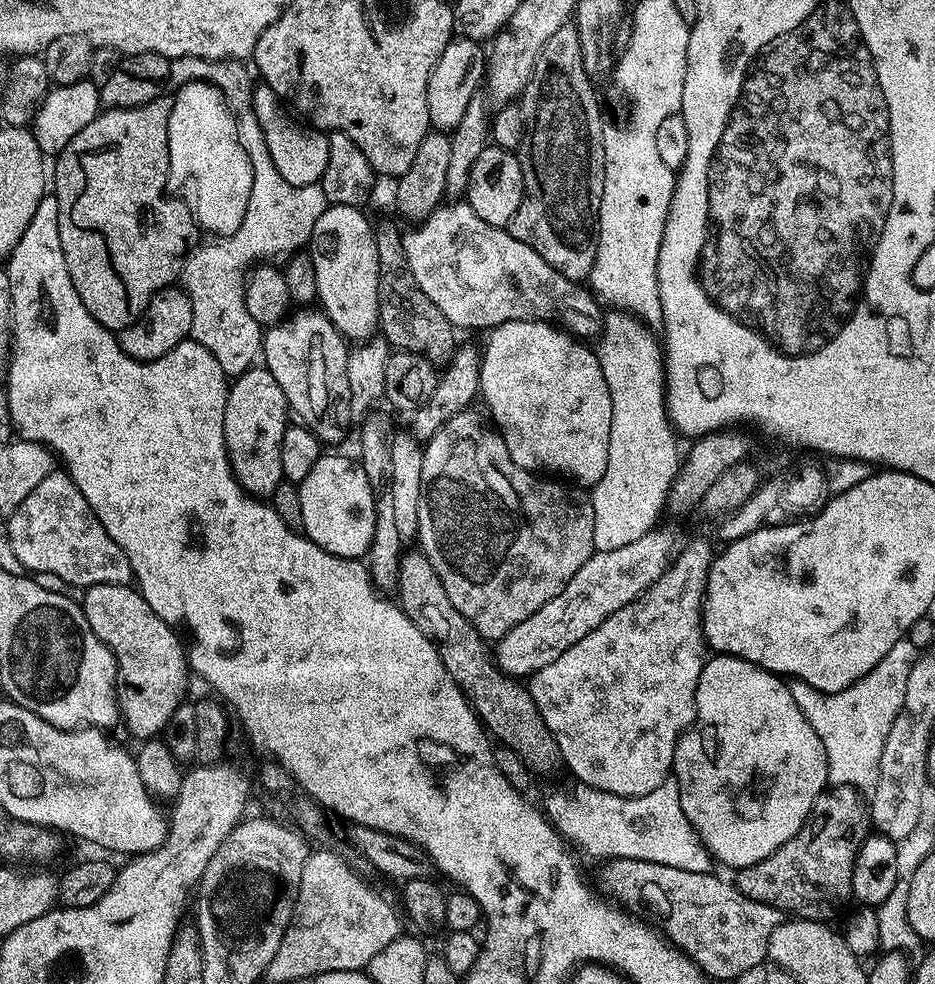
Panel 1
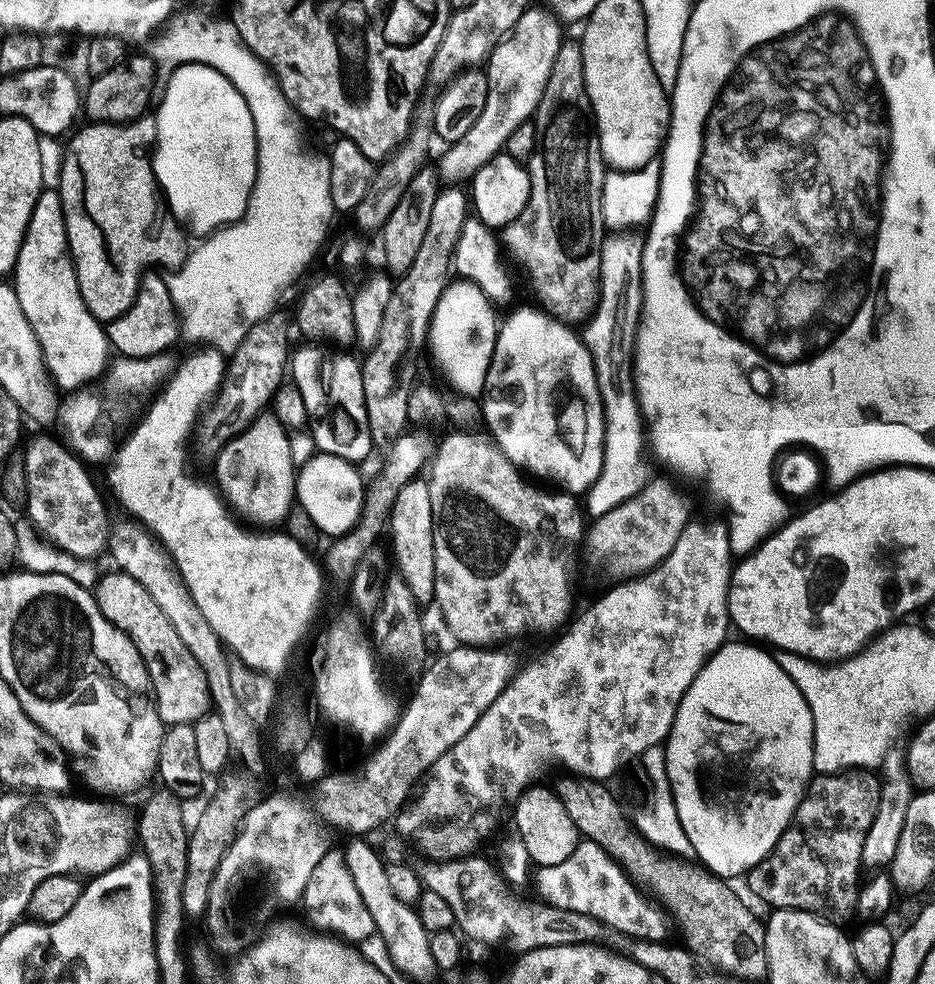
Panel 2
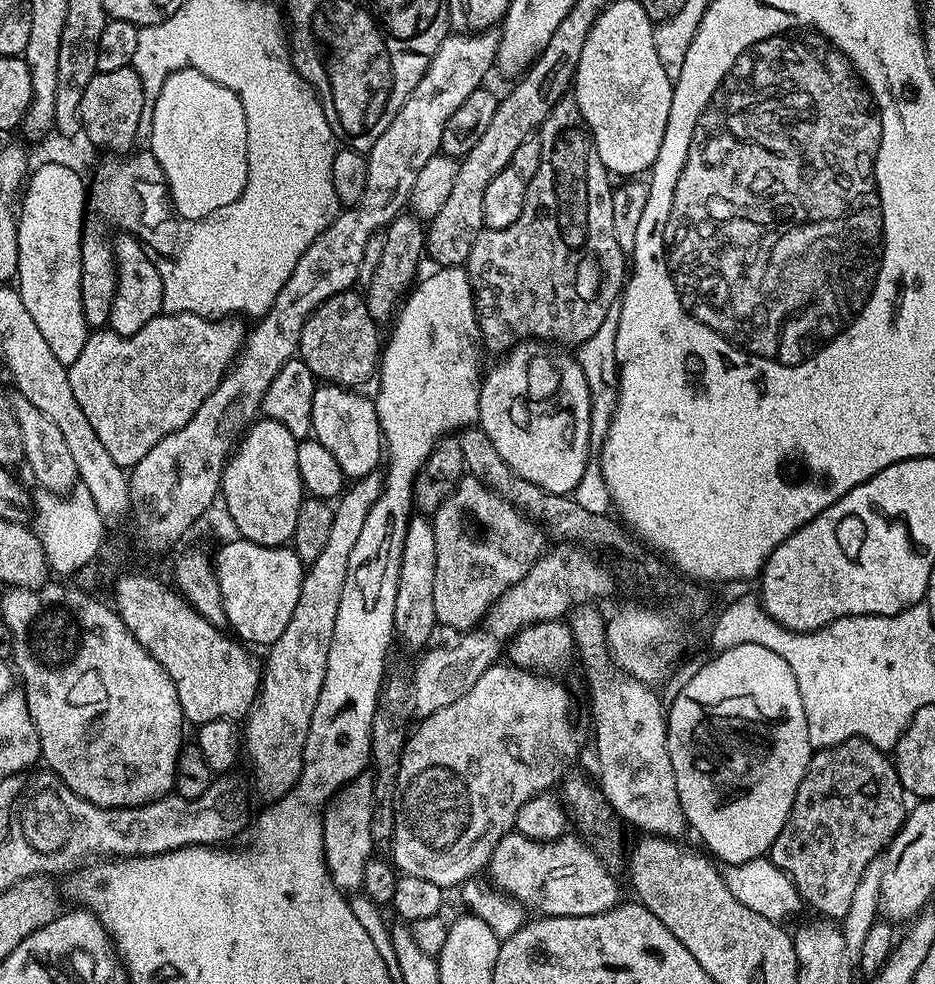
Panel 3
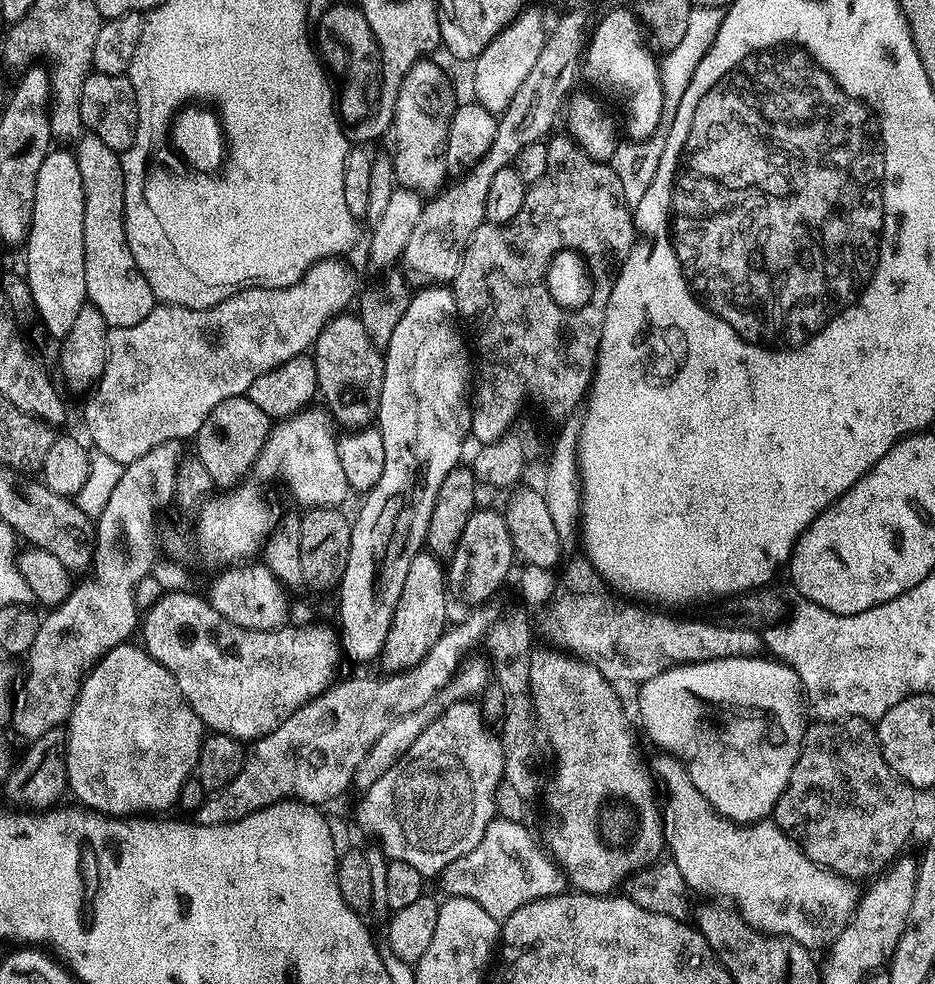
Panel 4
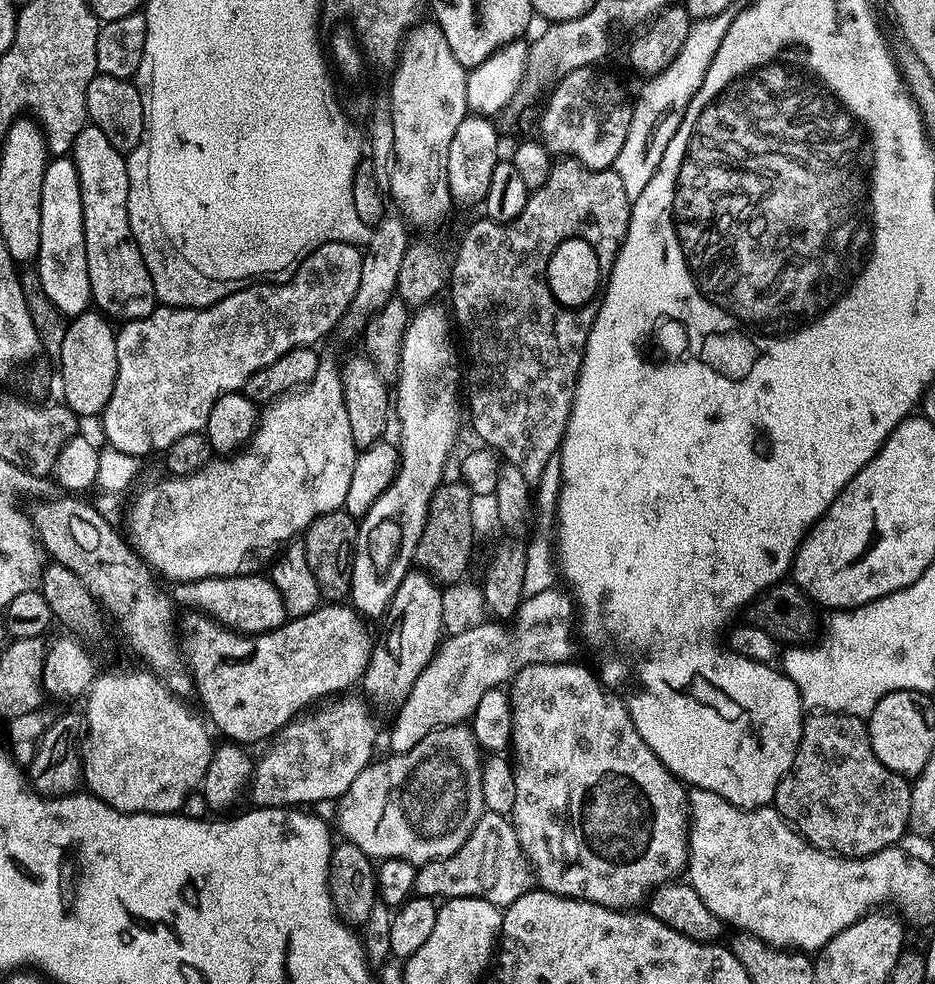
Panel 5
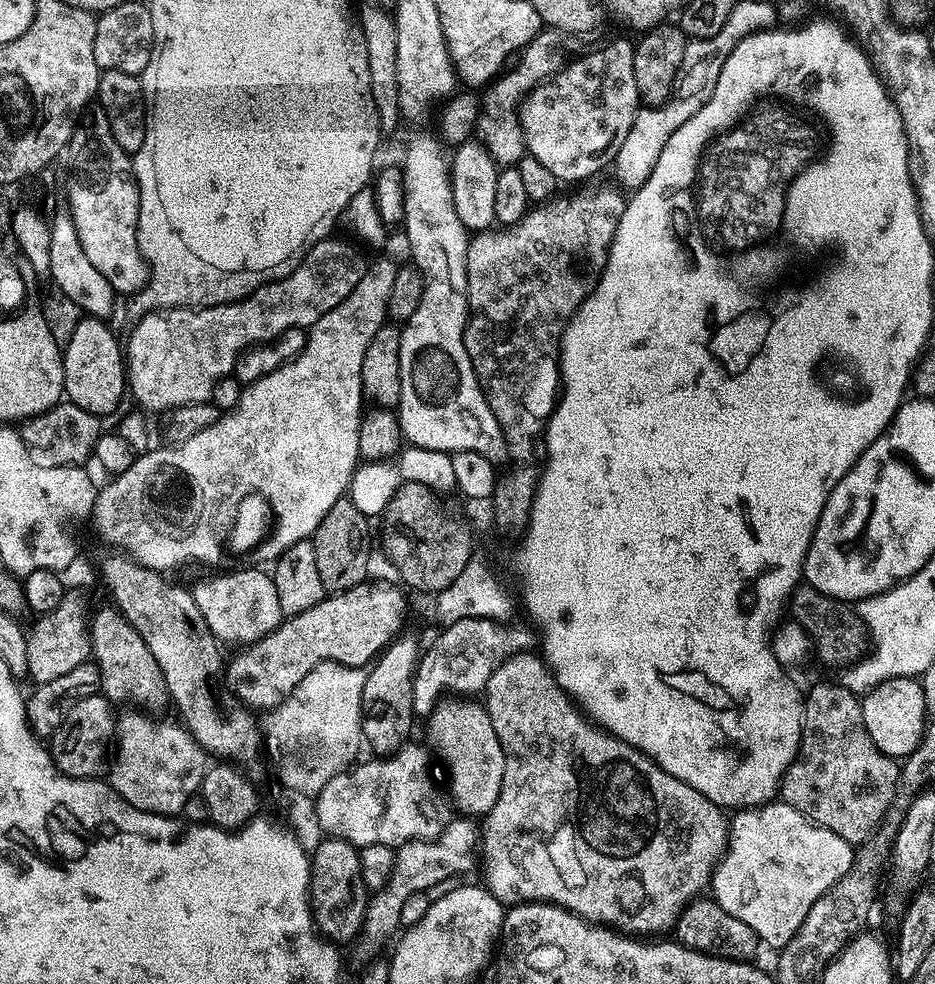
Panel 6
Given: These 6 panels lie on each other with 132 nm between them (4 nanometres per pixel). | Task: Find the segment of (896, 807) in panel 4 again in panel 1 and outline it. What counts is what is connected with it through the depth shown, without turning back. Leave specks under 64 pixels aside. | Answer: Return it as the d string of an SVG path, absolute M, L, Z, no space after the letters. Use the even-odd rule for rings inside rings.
M838 784L821 792L820 797L814 802L806 822L781 848L774 850L762 862L751 864L739 869L735 873L734 883L736 889L746 898L754 898L754 902L762 902L766 906L774 906L781 914L801 920L814 920L832 922L836 911L847 900L853 899L852 875L854 862L858 858L858 850L870 834L870 808L857 789Z

